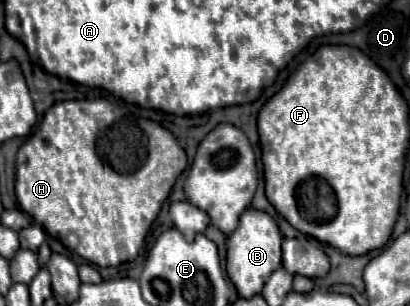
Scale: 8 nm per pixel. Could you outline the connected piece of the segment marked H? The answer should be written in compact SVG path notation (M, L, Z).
M105 98L92 100L68 100L54 104L40 124L40 128L24 142L16 160L16 198L20 208L28 212L36 224L46 228L46 232L60 240L70 252L86 258L88 262L106 268L130 262L138 256L144 238L156 220L162 202L168 198L176 178L186 168L186 152L176 142L170 130L162 128L152 120L142 120L142 128L148 136L148 162L133 174L114 172L96 152L99 133L110 127L114 121L114 108Z

